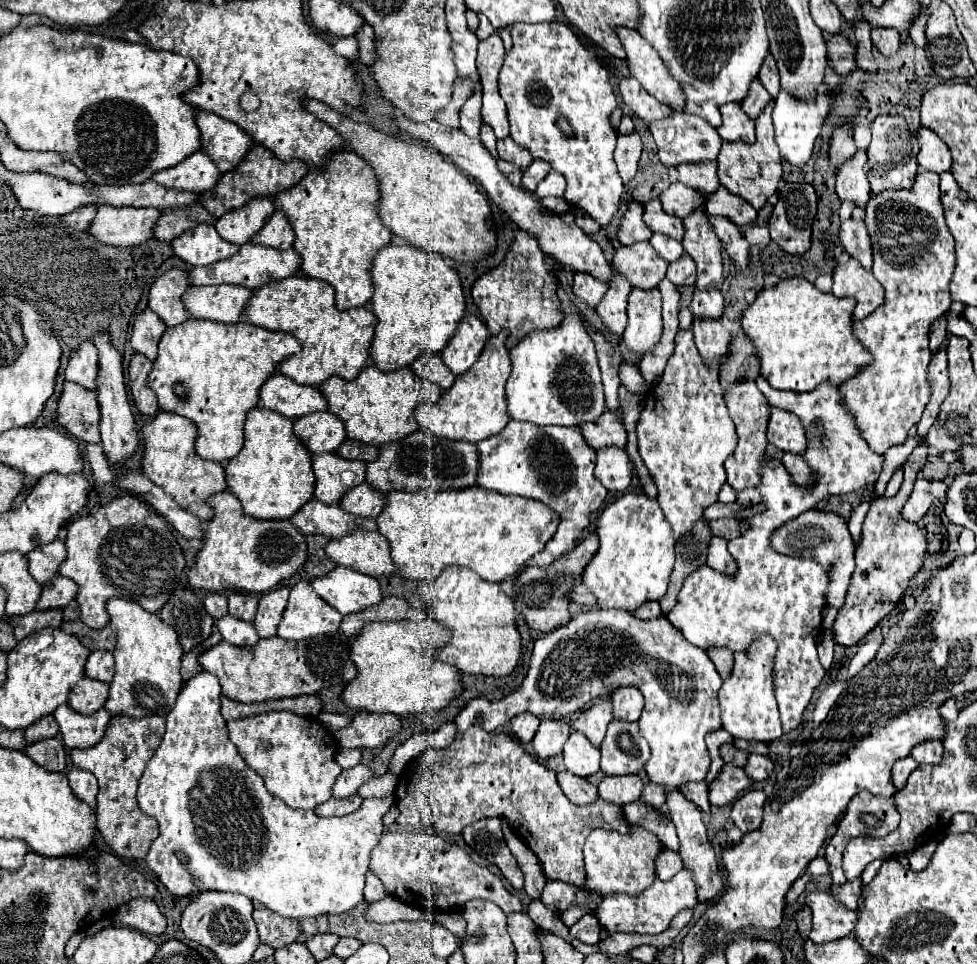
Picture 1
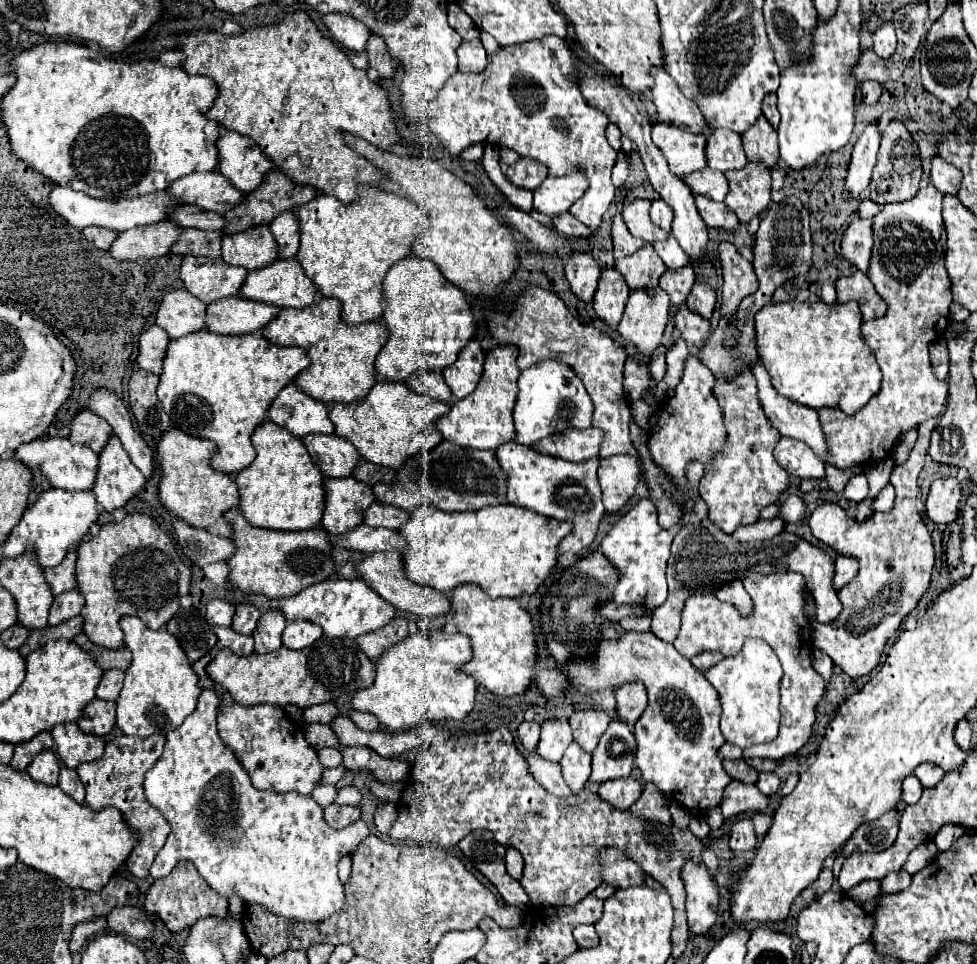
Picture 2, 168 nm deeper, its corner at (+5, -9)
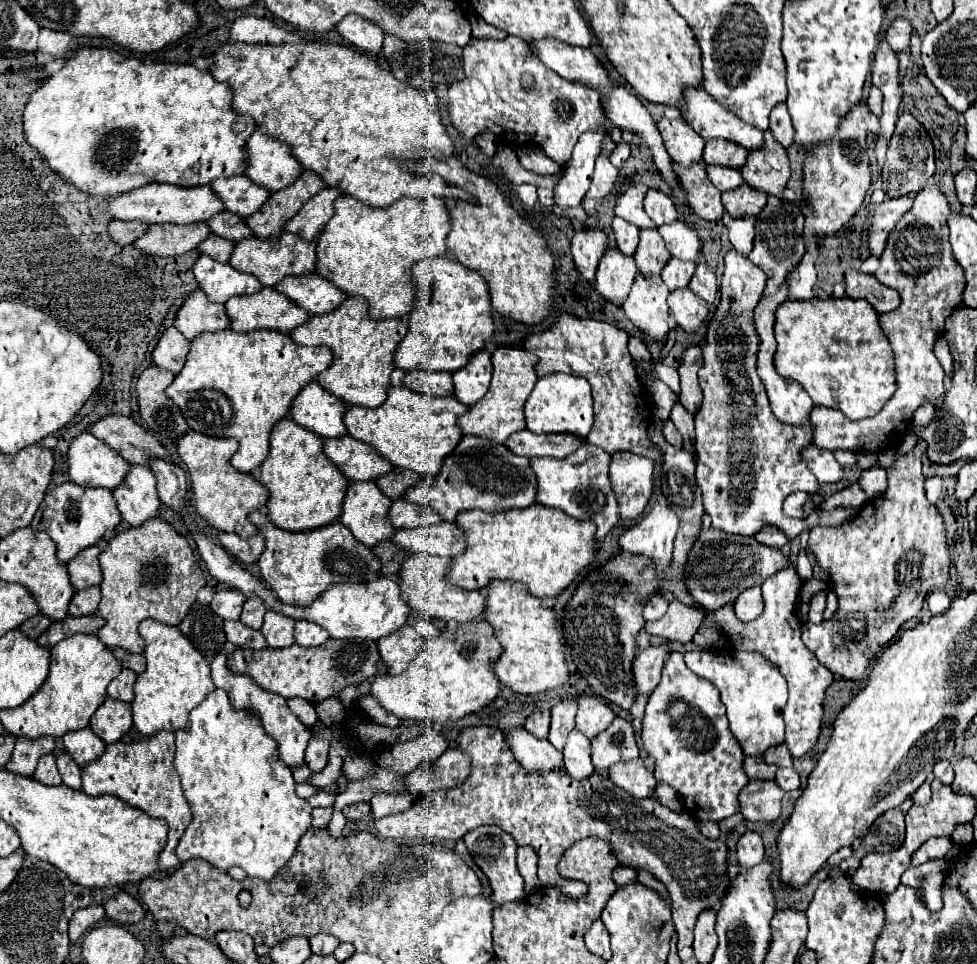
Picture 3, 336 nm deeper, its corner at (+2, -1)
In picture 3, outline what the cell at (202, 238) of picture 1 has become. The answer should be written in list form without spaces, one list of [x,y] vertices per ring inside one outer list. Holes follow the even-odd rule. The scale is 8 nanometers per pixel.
[[[200,255],[194,265],[194,277],[200,283],[200,289],[206,297],[214,303],[226,303],[230,297],[236,295],[252,295],[262,289],[260,281],[252,275],[240,273],[230,265],[218,263],[208,255]]]

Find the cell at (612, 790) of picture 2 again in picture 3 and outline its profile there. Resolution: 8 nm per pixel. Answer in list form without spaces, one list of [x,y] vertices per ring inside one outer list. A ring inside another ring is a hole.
[[[632,759],[628,763],[616,763],[610,767],[610,781],[624,791],[628,791],[632,797],[652,797],[652,791],[656,789],[654,773],[646,767],[642,759]]]

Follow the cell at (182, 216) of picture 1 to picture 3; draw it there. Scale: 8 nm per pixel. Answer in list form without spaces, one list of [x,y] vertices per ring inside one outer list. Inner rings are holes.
[[[212,233],[204,243],[200,243],[198,251],[204,253],[204,255],[208,255],[208,257],[212,257],[212,259],[216,259],[216,261],[220,261],[220,263],[228,263],[234,245],[236,243],[232,243],[228,239],[220,239],[218,235]]]

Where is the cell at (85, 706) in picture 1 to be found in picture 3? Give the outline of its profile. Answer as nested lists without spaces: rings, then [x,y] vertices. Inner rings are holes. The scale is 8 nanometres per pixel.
[[[108,697],[92,717],[90,729],[104,741],[116,743],[120,741],[132,727],[132,709],[128,703],[120,703]]]

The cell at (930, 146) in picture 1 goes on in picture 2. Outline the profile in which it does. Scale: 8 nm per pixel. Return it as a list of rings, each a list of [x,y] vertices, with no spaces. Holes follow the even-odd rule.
[[[933,157],[931,159],[931,173],[929,173],[929,181],[937,187],[937,191],[941,193],[957,193],[959,185],[961,185],[961,171],[957,171],[957,167],[945,163],[941,157]]]

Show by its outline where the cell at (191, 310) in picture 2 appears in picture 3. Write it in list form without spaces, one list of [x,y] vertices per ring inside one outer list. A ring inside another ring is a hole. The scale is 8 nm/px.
[[[194,291],[184,305],[180,307],[174,327],[188,337],[188,341],[196,339],[196,335],[202,335],[206,331],[222,331],[230,327],[230,319],[226,315],[224,305],[212,303],[206,299],[204,291]]]

